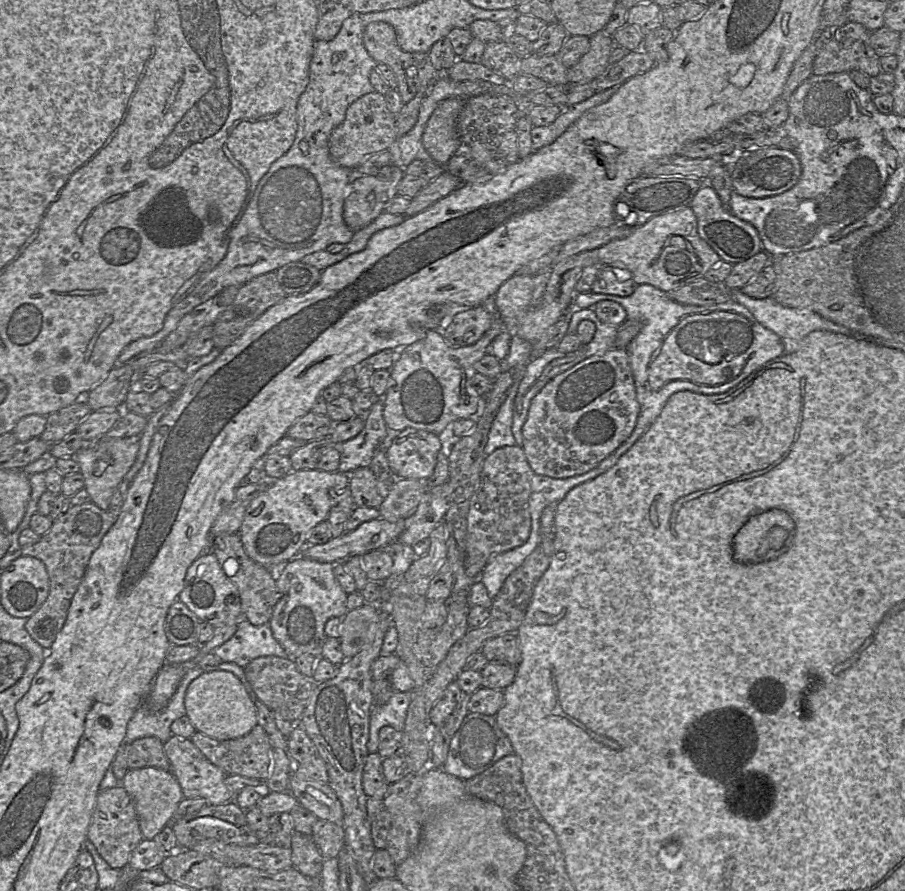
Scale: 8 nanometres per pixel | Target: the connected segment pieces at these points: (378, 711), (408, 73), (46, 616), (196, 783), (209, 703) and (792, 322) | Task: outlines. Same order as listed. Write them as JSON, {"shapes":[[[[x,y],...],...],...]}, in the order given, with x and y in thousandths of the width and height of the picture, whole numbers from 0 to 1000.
{"shapes":[[[[435,777],[428,789],[413,790],[409,799],[408,845],[417,845],[419,836],[419,819],[431,815],[438,820],[445,820],[450,797],[455,783],[455,777]]],[[[425,25],[408,26],[401,36],[401,49],[415,71],[425,72],[435,81],[439,88],[438,101],[446,117],[461,107],[473,104],[476,95],[486,83],[478,75],[473,59],[445,57],[440,51],[436,33]]],[[[101,562],[78,568],[73,576],[59,585],[56,594],[45,602],[41,609],[24,614],[24,624],[45,629],[50,633],[54,646],[53,670],[28,700],[28,706],[34,716],[49,728],[56,727],[71,703],[78,675],[93,649],[101,624],[108,616],[114,603],[128,584],[128,580]]],[[[191,825],[180,834],[180,840],[203,896],[224,896],[230,903],[245,903],[259,899],[261,891],[256,890],[248,878],[250,868],[234,857],[210,828],[199,828]]],[[[231,753],[214,762],[206,774],[203,792],[217,820],[240,831],[267,827],[285,813],[281,789],[265,762],[254,753]]],[[[818,324],[808,325],[810,337],[812,339],[824,345],[840,364],[854,371],[862,378],[866,388],[866,398],[871,398],[881,394],[888,379],[895,373],[901,370],[914,370],[935,376],[945,376],[939,369],[912,358],[896,348],[871,346],[861,341],[852,333],[834,336],[823,331]]]]}

